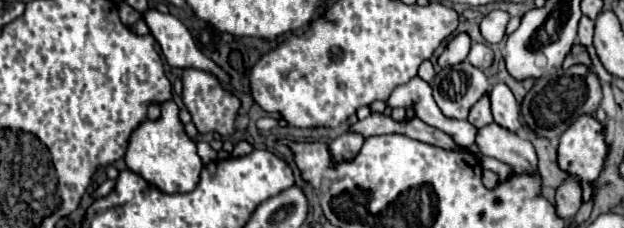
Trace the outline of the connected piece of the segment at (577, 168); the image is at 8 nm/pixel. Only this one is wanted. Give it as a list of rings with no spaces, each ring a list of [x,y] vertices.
[[[580,115],[560,137],[558,145],[558,165],[570,173],[580,177],[582,181],[582,200],[587,202],[592,197],[590,183],[600,175],[604,159],[608,153],[608,143],[606,143],[606,127],[592,115]]]

